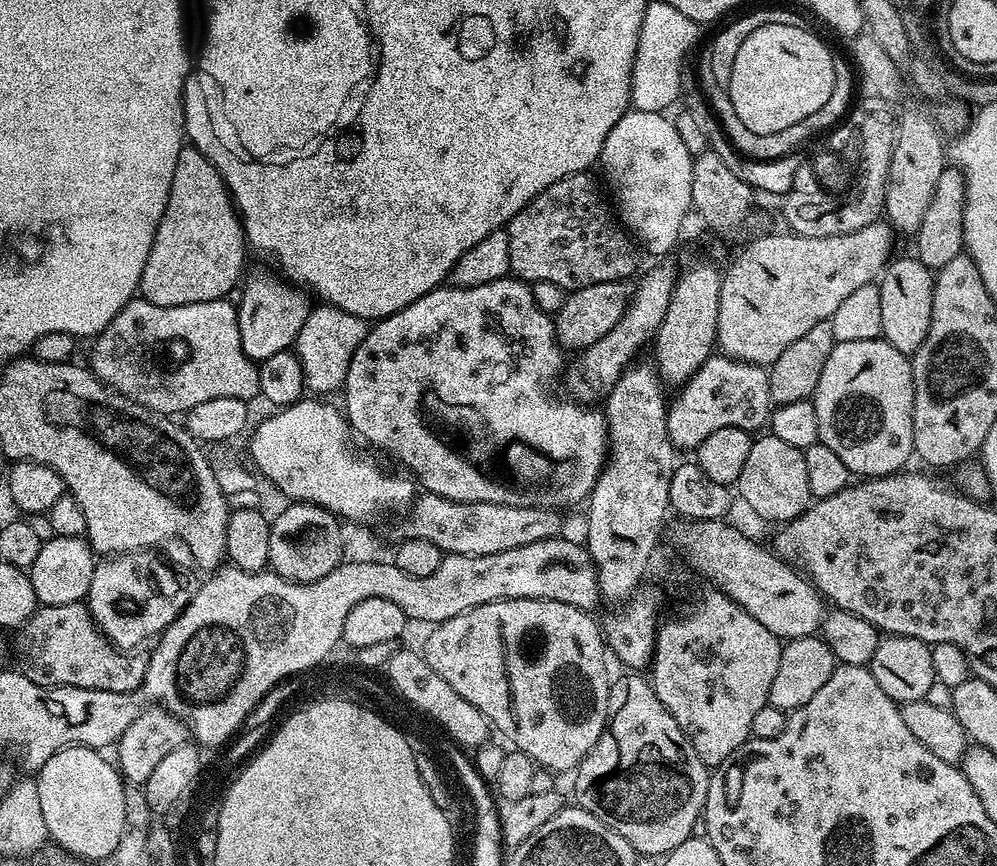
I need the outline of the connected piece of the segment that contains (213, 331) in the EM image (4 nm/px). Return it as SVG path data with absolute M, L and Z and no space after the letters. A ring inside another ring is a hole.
M134 298L106 325L104 331L91 341L92 372L103 384L120 392L127 400L133 400L143 408L161 414L187 413L188 409L198 406L198 402L210 402L210 398L238 398L255 401L260 396L260 370L257 361L250 359L242 350L242 338L236 317L237 305L231 299L194 302L186 306L154 306L143 298ZM167 340L181 340L188 347L188 361L180 364L172 373L159 368L152 357L152 351Z

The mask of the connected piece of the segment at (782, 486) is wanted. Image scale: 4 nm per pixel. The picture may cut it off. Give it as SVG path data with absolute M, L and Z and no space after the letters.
M760 434L753 439L750 455L746 457L742 474L738 474L734 488L739 499L740 496L744 499L745 506L758 519L769 520L772 526L783 526L798 518L814 500L810 494L803 451L789 446L787 442L782 442L782 438L771 434Z

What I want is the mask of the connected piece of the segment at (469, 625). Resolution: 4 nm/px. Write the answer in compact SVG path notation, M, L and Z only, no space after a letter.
M496 600L492 604L483 604L477 608L471 608L468 612L458 614L454 618L444 620L435 625L428 636L428 641L422 647L424 661L446 682L450 682L453 690L458 690L470 706L478 706L482 714L509 740L511 747L517 752L525 752L529 758L535 760L537 765L548 769L553 774L560 772L571 773L576 765L582 762L582 758L592 751L592 747L598 742L598 738L604 729L604 723L608 721L608 690L610 687L610 675L604 665L604 652L606 656L606 640L602 635L602 628L591 620L589 613L582 608L575 608L566 602L554 602L553 600Z

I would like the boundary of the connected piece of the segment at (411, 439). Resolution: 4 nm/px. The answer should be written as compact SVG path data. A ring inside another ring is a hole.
M511 275L503 276L501 280L494 282L486 282L478 286L470 286L469 288L462 288L459 286L441 286L428 292L422 298L418 298L410 306L406 306L402 310L398 310L392 316L385 316L384 319L375 321L369 327L368 333L362 338L362 342L358 346L358 350L354 350L354 358L348 367L348 373L344 379L344 386L342 395L344 395L344 404L342 403L343 411L346 413L346 419L350 425L351 431L357 437L362 436L366 440L370 440L376 447L382 448L392 455L397 456L406 467L413 472L411 475L418 481L420 479L421 489L424 492L433 492L442 498L450 498L454 502L494 502L495 504L505 504L506 506L526 506L527 508L555 508L561 509L562 504L576 504L587 501L592 487L595 486L596 480L600 477L602 469L606 464L606 441L608 439L608 426L603 411L595 412L592 408L583 408L580 404L567 404L564 400L555 400L548 391L552 388L552 383L556 380L556 375L564 368L564 356L562 345L556 339L556 326L553 317L549 313L541 312L540 308L534 302L532 289L525 281L513 278Z

